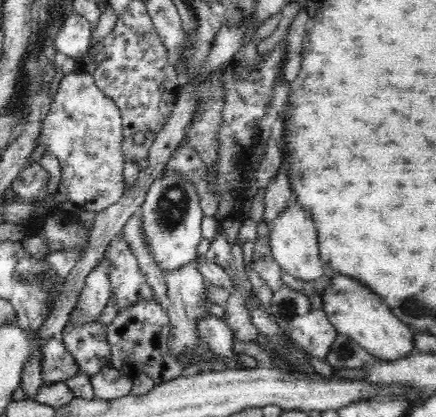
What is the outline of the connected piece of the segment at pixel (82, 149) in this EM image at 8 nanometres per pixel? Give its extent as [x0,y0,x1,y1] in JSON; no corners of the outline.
[36,73,124,213]

